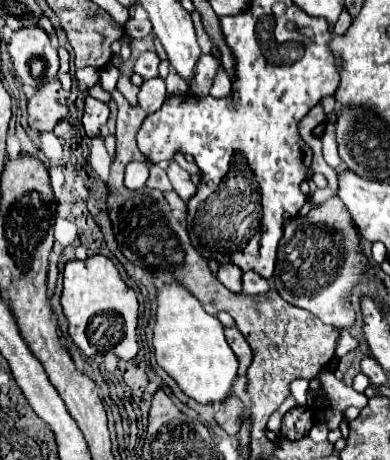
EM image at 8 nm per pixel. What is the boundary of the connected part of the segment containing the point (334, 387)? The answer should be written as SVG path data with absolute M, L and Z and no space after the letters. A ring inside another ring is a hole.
M323 369L319 375L317 375L321 387L327 391L329 399L331 399L331 407L333 409L339 409L339 411L345 411L347 407L357 407L357 409L363 409L369 401L369 397L365 393L357 393L353 387L345 385L343 381L339 381L329 369Z

